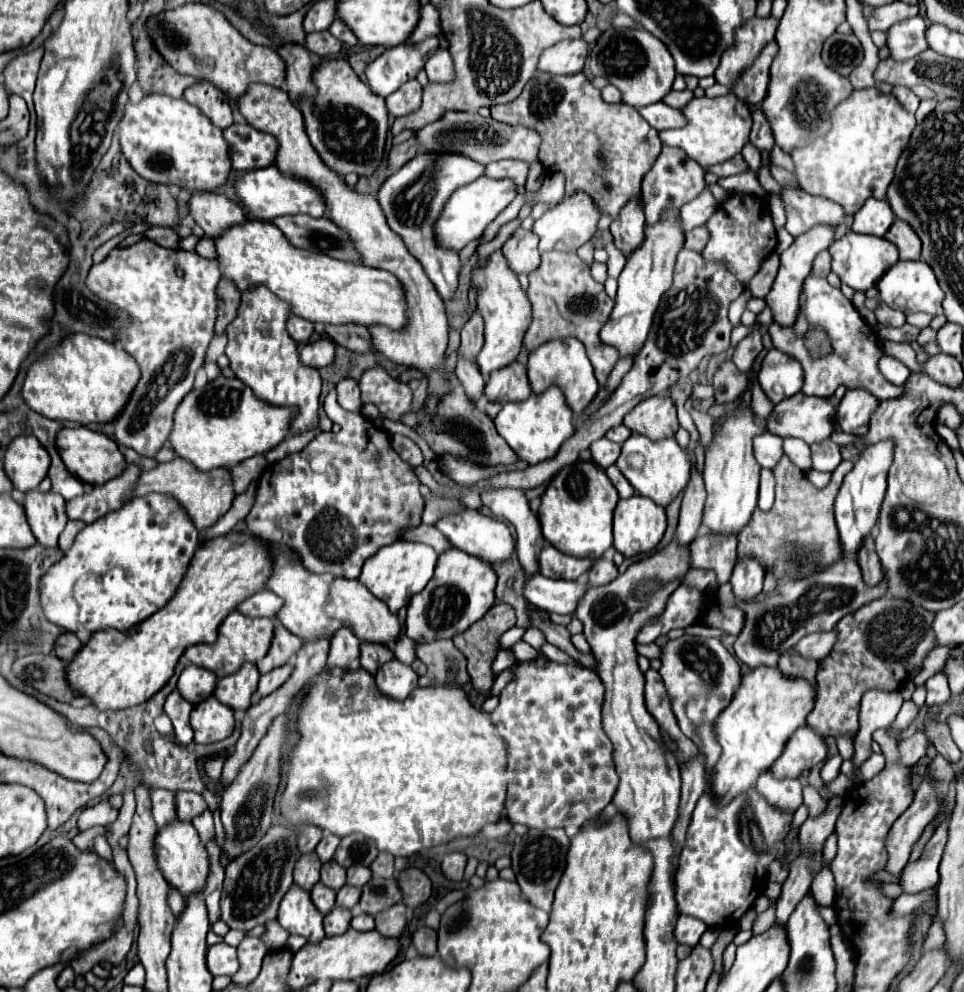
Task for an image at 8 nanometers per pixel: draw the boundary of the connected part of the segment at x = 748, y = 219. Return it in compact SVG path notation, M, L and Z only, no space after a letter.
M746 191L730 193L728 199L718 205L716 213L706 221L704 227L710 233L708 245L702 251L704 261L726 265L726 269L742 283L744 289L748 287L750 279L758 273L764 259L770 255L772 247L778 245L778 237L776 237L776 229L770 217L768 203Z

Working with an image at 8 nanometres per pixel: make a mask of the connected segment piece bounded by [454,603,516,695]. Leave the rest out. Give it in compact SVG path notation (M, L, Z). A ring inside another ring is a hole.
M498 603L498 605L494 605L480 621L476 621L476 625L468 627L464 633L460 633L460 635L454 637L454 645L456 645L456 647L464 653L464 657L468 659L468 673L470 673L470 677L472 677L472 685L474 685L480 693L484 693L484 695L488 695L488 691L490 691L490 687L492 687L492 683L494 683L492 661L494 661L494 657L496 657L496 653L498 653L498 637L500 637L504 631L508 631L510 627L514 627L514 625L516 625L516 613L514 613L514 609L512 609L510 605L506 605L506 603Z

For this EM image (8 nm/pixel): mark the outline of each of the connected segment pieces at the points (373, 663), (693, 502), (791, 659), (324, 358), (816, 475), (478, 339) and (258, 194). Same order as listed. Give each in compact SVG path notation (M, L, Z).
M364 641L364 645L360 645L360 649L362 649L362 653L360 653L360 665L368 673L372 673L372 675L376 675L376 669L380 665L384 665L384 663L394 659L394 653L392 653L392 649L388 645Z
M692 471L692 477L684 489L682 509L680 509L680 523L674 533L674 539L678 545L688 545L700 531L702 521L702 509L704 509L704 481L698 471Z
M790 649L788 653L784 653L778 661L778 669L782 675L792 677L792 679L806 679L810 685L816 685L816 669L818 663L816 661L804 661L802 657L796 657L796 653Z
M320 339L316 343L300 349L300 363L308 367L324 367L334 359L334 343L330 339Z
M808 469L808 471L806 471L806 479L808 479L812 485L816 485L818 489L822 489L822 487L826 487L826 485L828 485L830 475L828 475L828 473L814 471L814 469Z
M476 311L462 327L462 343L460 343L458 353L464 357L472 357L472 361L474 361L476 353L482 349L482 345L484 345L484 319Z
M276 165L248 171L246 175L242 175L240 179L234 181L234 193L236 193L238 201L246 207L246 211L250 211L260 221L272 221L274 217L280 217L280 215L306 213L310 217L322 217L326 213L322 195L314 187L310 187L308 183L304 183L300 179L282 175Z

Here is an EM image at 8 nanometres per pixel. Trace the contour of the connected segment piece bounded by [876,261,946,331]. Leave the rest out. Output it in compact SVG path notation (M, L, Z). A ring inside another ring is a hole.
M898 261L892 269L888 269L888 273L884 273L884 277L878 281L876 287L880 291L882 301L886 301L894 309L902 309L906 315L908 313L920 313L920 311L936 315L930 323L930 327L934 331L938 331L946 323L946 317L938 315L942 311L944 291L940 289L936 275L928 263L924 263L924 261Z

